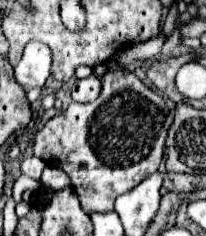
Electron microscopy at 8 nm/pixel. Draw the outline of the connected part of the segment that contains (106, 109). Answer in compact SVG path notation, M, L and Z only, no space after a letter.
M108 69L96 101L70 103L66 111L52 117L36 133L34 155L70 175L84 213L106 213L114 211L118 195L158 171L170 125L170 109L158 93L148 89L128 69Z

